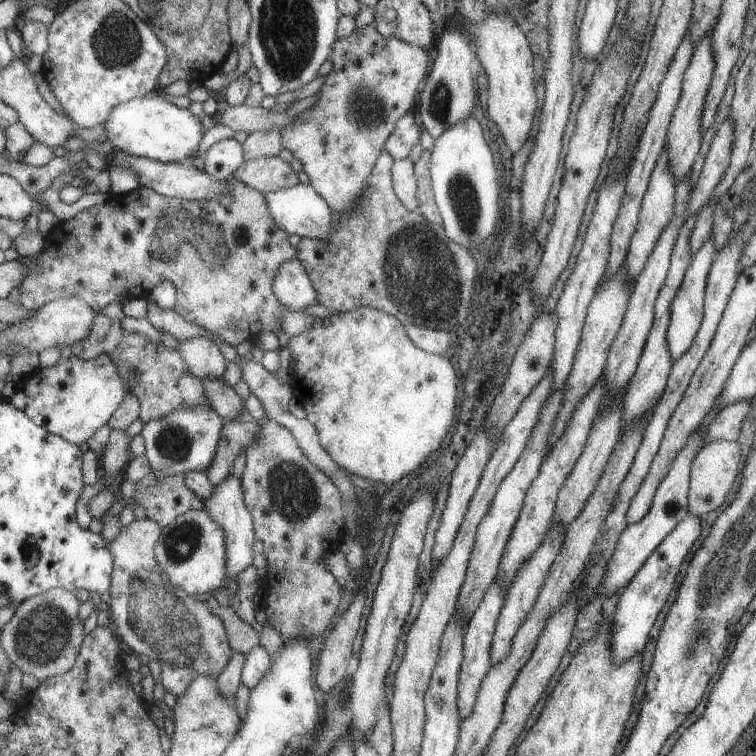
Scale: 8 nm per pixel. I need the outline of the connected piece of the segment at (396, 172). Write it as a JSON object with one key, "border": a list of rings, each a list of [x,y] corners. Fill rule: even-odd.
{"border":[[[409,157],[404,159],[395,159],[392,169],[392,178],[394,179],[394,188],[404,206],[408,210],[418,211],[419,198],[417,195],[417,176],[413,169],[414,163]]]}

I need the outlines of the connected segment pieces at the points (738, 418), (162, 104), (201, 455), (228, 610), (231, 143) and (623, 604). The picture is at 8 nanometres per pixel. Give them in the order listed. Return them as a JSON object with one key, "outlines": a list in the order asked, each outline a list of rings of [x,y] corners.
{"outlines":[[[[740,400],[725,406],[718,412],[718,416],[714,418],[714,422],[710,426],[706,426],[704,430],[704,442],[709,443],[712,440],[726,439],[729,441],[737,441],[742,423],[748,414],[752,400]]],[[[158,94],[136,97],[131,101],[123,102],[120,106],[116,106],[104,126],[106,132],[108,132],[110,145],[116,150],[163,163],[189,164],[192,156],[194,156],[193,154],[198,151],[198,146],[200,146],[204,134],[206,134],[200,116],[194,116],[188,108],[179,107],[168,101],[165,95],[159,96]]],[[[182,406],[168,416],[150,420],[141,432],[145,440],[145,455],[152,471],[160,478],[176,473],[205,472],[215,460],[225,420],[211,406]]],[[[214,594],[206,602],[226,624],[227,637],[230,639],[233,652],[246,656],[253,648],[261,644],[258,632],[252,628],[250,623],[242,620],[233,607],[220,606],[214,598]]],[[[233,137],[213,144],[202,157],[204,159],[204,172],[213,179],[225,181],[245,161],[244,148]]],[[[688,514],[678,522],[678,526],[656,547],[656,550],[646,559],[642,568],[634,575],[634,578],[620,590],[619,601],[616,605],[612,626],[612,662],[616,666],[622,666],[624,662],[642,654],[652,625],[656,617],[676,586],[676,576],[680,567],[694,542],[700,538],[702,523],[699,516]]]]}

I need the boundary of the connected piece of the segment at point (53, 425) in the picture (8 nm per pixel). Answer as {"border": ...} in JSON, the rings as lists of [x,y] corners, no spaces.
{"border":[[[102,354],[94,360],[80,356],[63,358],[57,365],[39,368],[10,400],[14,406],[27,411],[36,424],[80,445],[108,424],[126,396],[127,388],[115,363],[108,354]]]}

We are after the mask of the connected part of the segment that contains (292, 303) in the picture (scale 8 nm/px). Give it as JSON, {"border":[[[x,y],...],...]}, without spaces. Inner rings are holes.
{"border":[[[297,258],[280,265],[274,280],[274,291],[280,302],[292,311],[302,310],[317,301],[312,281]]]}

